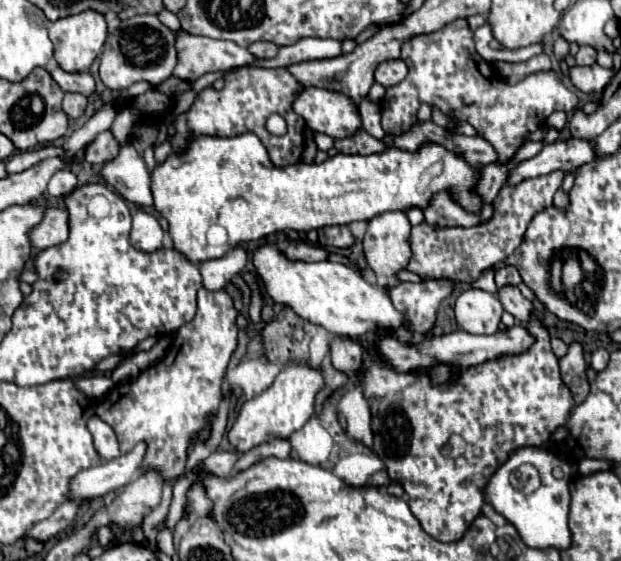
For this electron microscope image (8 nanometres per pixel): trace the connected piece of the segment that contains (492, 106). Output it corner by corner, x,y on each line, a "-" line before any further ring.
466,18
454,20
438,32
412,36
402,44
402,60
408,66
408,76
400,82
400,88
386,90
382,100
384,132
390,136
408,132
418,124
418,106
428,104
456,120
472,124
476,132
496,148
496,164
508,164
526,142
526,136
540,128
554,110
572,112
578,104
576,94
570,92
552,70
530,74
518,84
502,82
492,64
476,52
474,30

